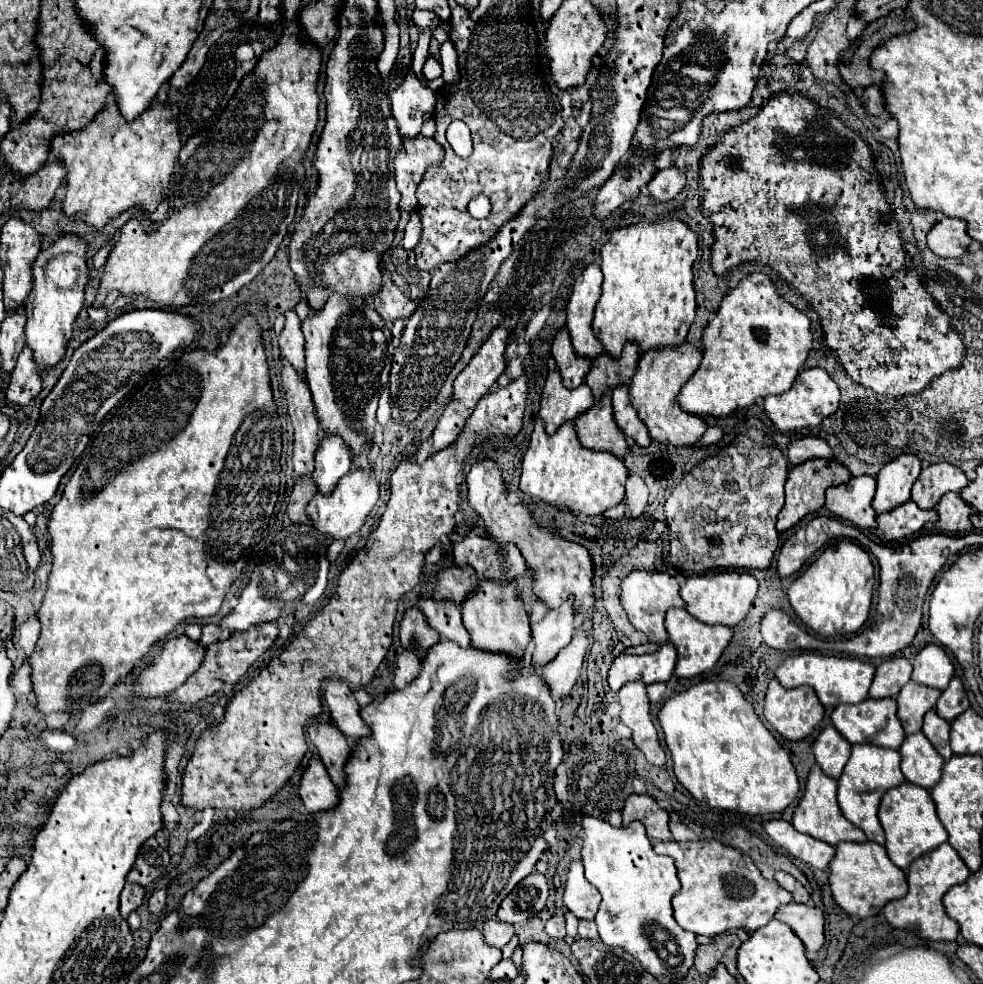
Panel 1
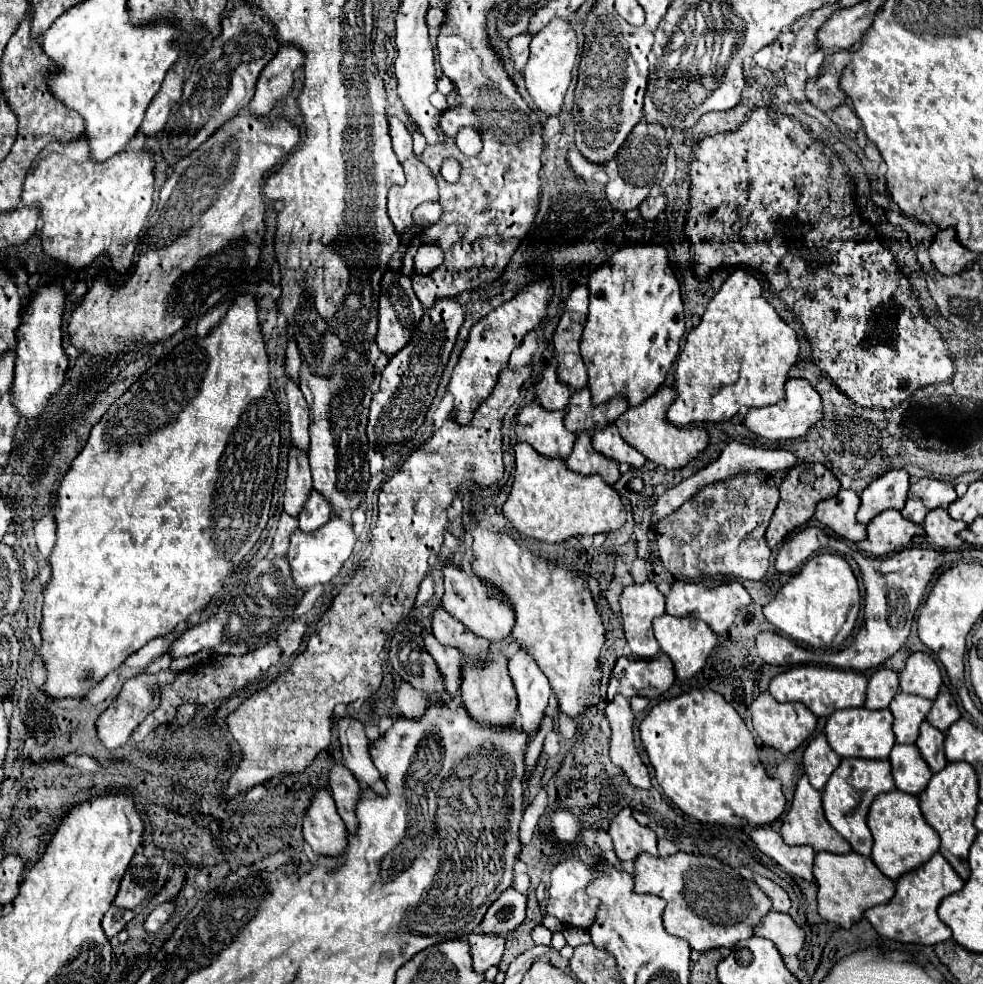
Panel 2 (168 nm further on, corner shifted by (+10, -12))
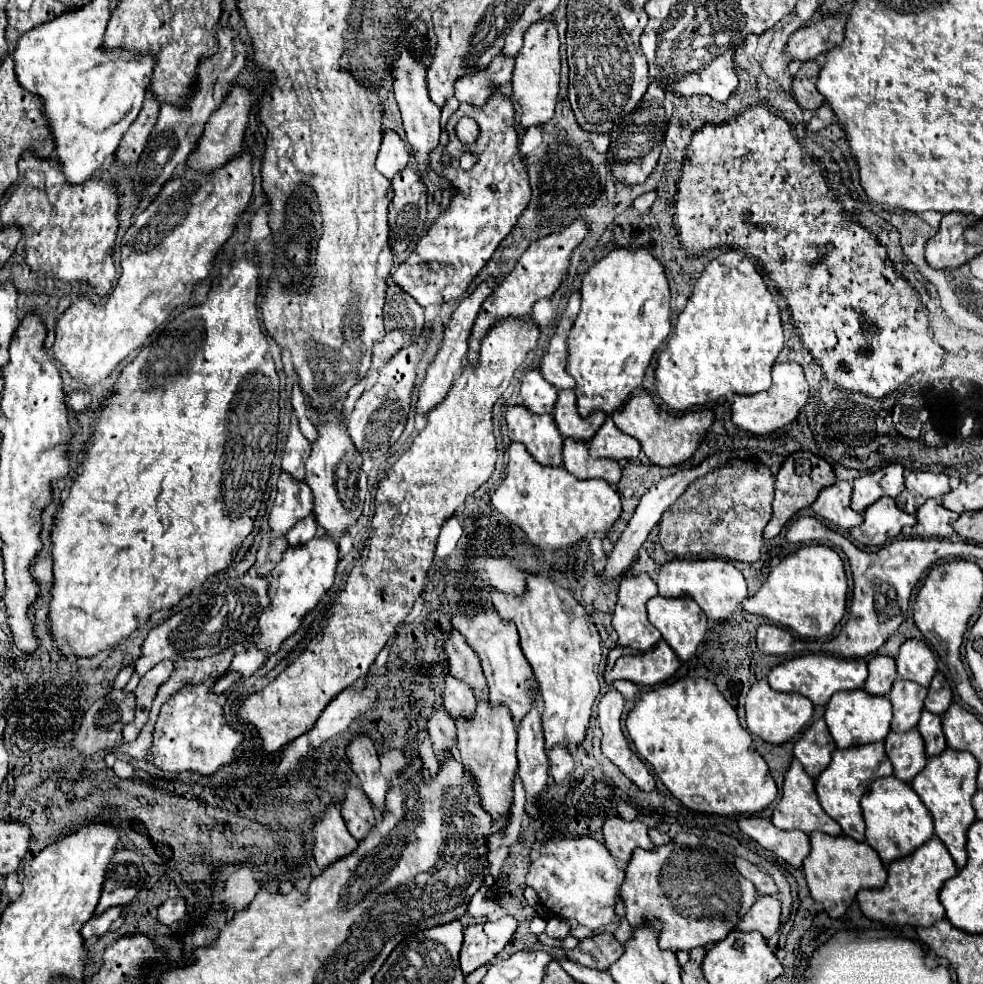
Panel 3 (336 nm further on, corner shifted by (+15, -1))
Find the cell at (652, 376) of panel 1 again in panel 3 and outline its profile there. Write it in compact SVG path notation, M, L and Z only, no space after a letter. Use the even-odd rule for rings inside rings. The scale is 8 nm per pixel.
M638 388L628 404L624 404L620 410L616 410L616 414L612 414L614 424L628 436L634 436L640 446L642 452L650 458L652 464L656 466L674 466L674 464L682 464L686 460L690 460L696 452L696 448L700 446L700 442L704 440L708 428L714 422L714 412L712 410L696 410L696 412L686 412L682 416L664 412L652 398L648 392L644 392L642 388Z

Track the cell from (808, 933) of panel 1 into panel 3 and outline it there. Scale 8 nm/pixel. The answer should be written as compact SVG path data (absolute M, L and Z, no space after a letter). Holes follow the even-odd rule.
M758 896L752 908L738 920L740 932L760 932L770 938L780 928L780 902L774 896Z

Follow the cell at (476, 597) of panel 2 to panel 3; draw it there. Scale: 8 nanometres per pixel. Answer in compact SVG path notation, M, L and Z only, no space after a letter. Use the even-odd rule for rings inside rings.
M482 610L478 614L456 614L456 616L452 616L452 624L466 638L466 642L472 646L472 650L480 658L484 676L488 680L488 688L490 688L488 700L492 702L492 706L504 704L510 710L514 724L520 726L522 718L534 706L532 692L536 694L538 682L518 644L516 626L506 626L508 622L500 622L500 618L494 610Z

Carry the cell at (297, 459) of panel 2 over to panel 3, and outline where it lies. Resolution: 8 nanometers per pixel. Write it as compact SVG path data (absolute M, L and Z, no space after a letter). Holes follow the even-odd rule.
M280 474L278 492L268 516L272 538L284 536L296 522L312 514L312 490L304 482L292 482L288 474Z

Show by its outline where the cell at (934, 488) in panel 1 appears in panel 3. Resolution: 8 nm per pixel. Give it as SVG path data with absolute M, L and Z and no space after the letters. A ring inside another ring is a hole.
M914 470L906 478L906 490L896 498L896 504L900 510L914 514L920 508L920 504L924 504L928 498L940 498L946 492L950 492L948 474Z

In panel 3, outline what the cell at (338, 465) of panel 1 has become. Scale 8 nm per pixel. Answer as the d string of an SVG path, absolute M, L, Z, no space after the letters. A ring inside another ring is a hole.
M312 516L304 518L304 522L296 524L288 534L286 534L286 540L290 546L300 546L300 544L306 544L308 540L312 540L318 532L318 526L316 522L312 522Z

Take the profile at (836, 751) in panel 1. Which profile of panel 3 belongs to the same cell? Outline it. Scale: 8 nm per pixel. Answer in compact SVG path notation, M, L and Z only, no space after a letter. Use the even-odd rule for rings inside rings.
M816 720L796 742L794 756L802 762L810 778L818 778L820 772L830 764L834 750L836 750L836 742L828 732L826 722Z

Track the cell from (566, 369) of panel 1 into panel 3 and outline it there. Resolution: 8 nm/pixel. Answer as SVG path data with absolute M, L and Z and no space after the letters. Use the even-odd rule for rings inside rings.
M530 370L522 378L522 406L534 414L552 414L558 390L544 382L540 370Z

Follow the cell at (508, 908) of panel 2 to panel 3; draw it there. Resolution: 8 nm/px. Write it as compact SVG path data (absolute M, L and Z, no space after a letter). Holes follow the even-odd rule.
M482 886L482 888L476 890L474 896L470 898L470 902L468 902L468 914L470 914L470 916L484 918L484 916L488 916L490 912L494 912L494 910L498 908L498 902L492 902L492 904L490 904L490 902L484 898L486 892L488 892L488 888Z

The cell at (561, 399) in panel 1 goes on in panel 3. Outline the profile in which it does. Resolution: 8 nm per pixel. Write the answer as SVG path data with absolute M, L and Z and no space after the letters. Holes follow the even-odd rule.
M512 406L506 412L508 436L526 446L530 456L542 466L562 466L562 442L550 414L532 414L524 406Z

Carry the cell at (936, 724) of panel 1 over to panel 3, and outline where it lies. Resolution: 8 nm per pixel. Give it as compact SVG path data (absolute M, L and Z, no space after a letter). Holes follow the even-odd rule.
M924 710L922 718L918 722L918 730L920 730L920 734L922 734L924 742L926 742L928 756L936 756L946 748L946 738L944 738L944 732L942 732L940 716Z

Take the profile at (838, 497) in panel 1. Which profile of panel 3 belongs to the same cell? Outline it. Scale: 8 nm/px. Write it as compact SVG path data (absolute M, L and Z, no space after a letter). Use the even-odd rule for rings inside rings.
M836 482L820 492L816 502L812 504L814 512L828 520L834 526L840 526L844 530L858 528L862 524L862 514L854 512L850 508L850 498L852 498L852 486L850 482Z

